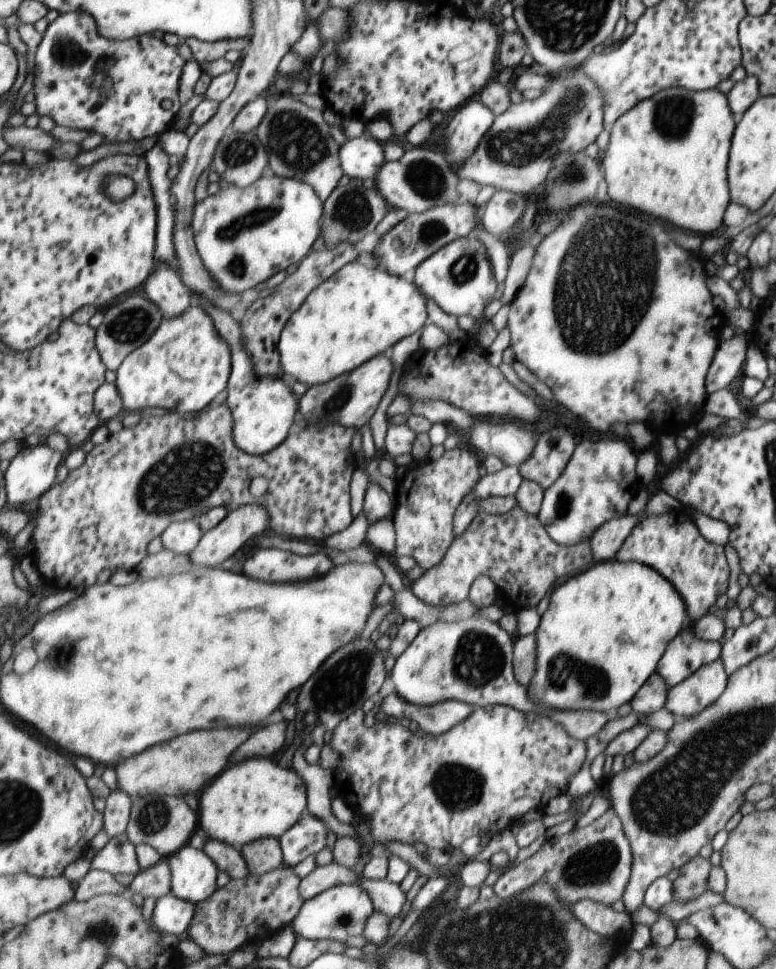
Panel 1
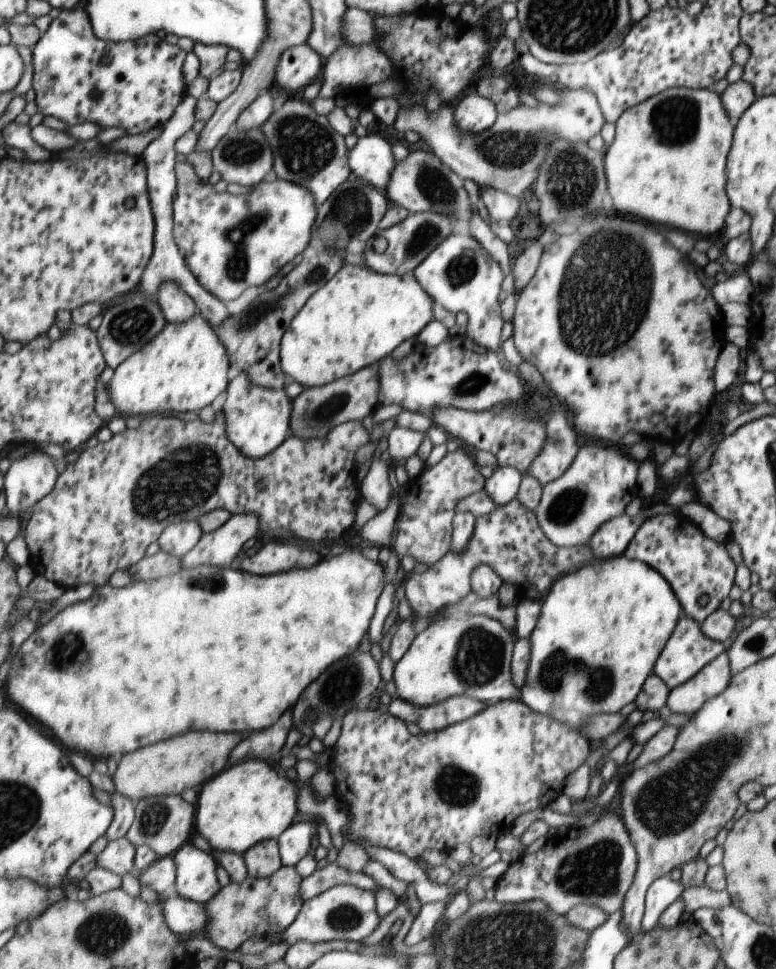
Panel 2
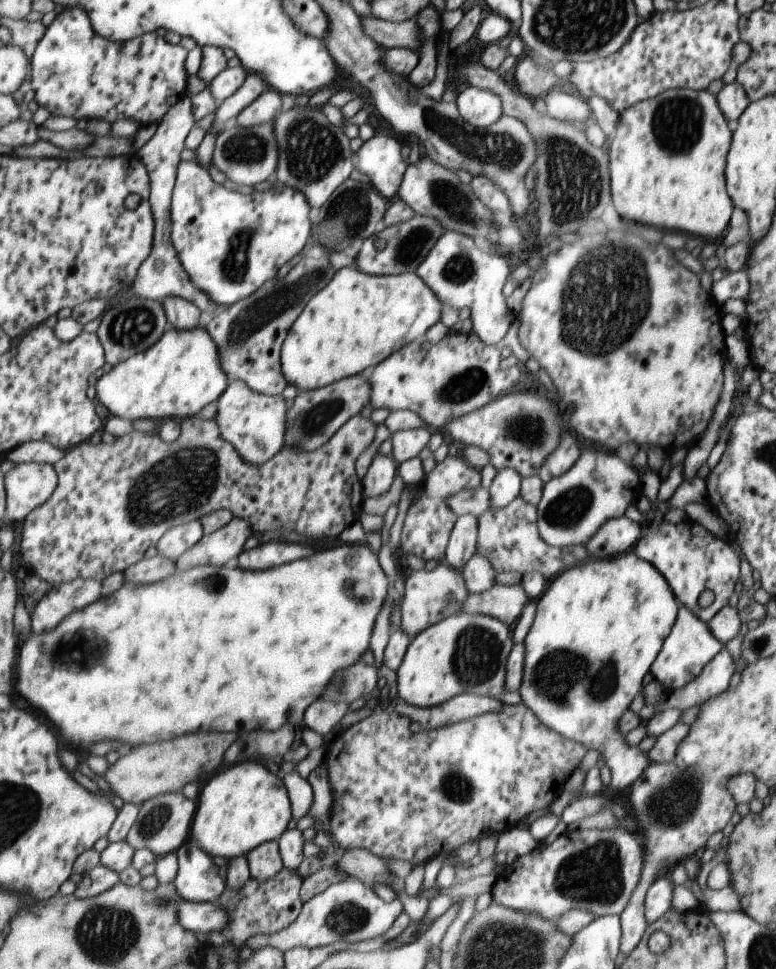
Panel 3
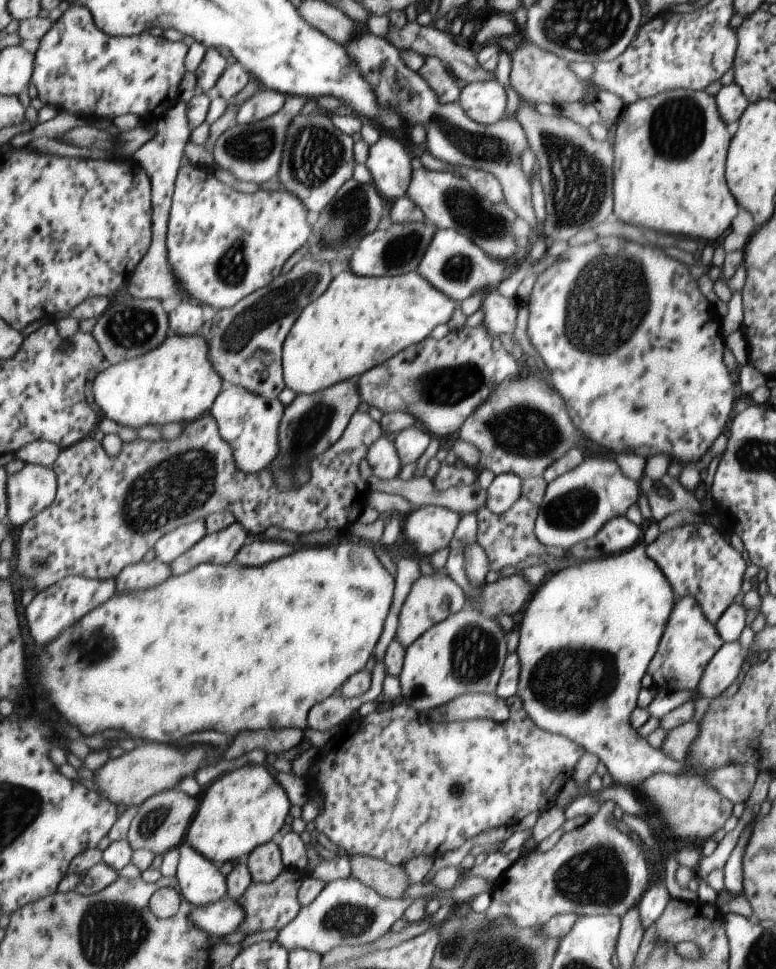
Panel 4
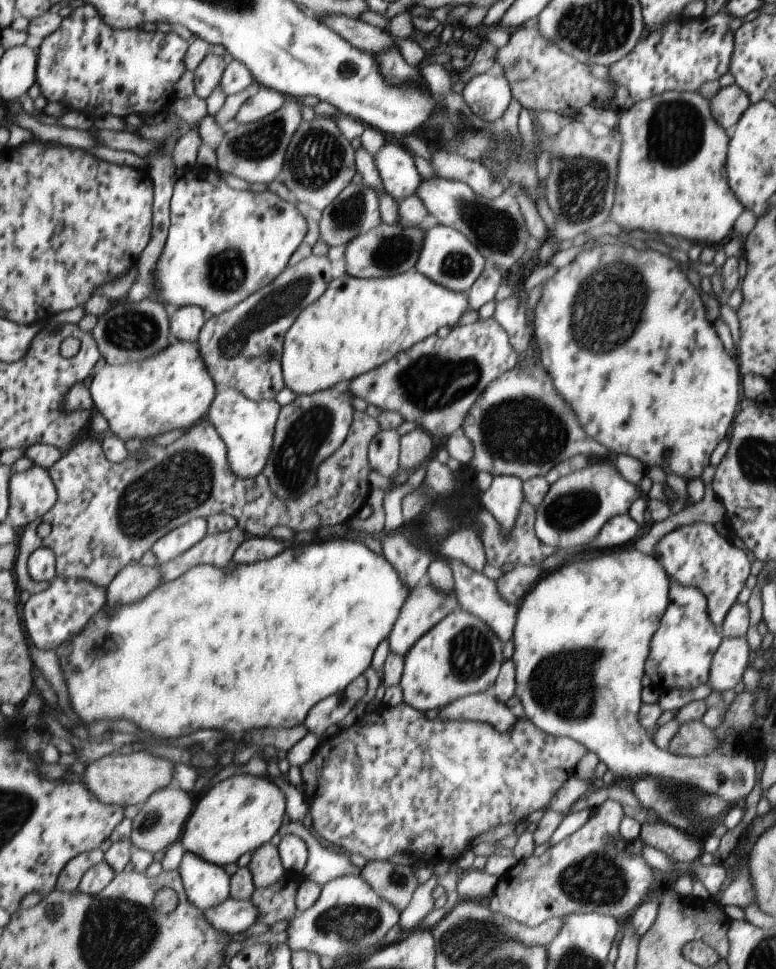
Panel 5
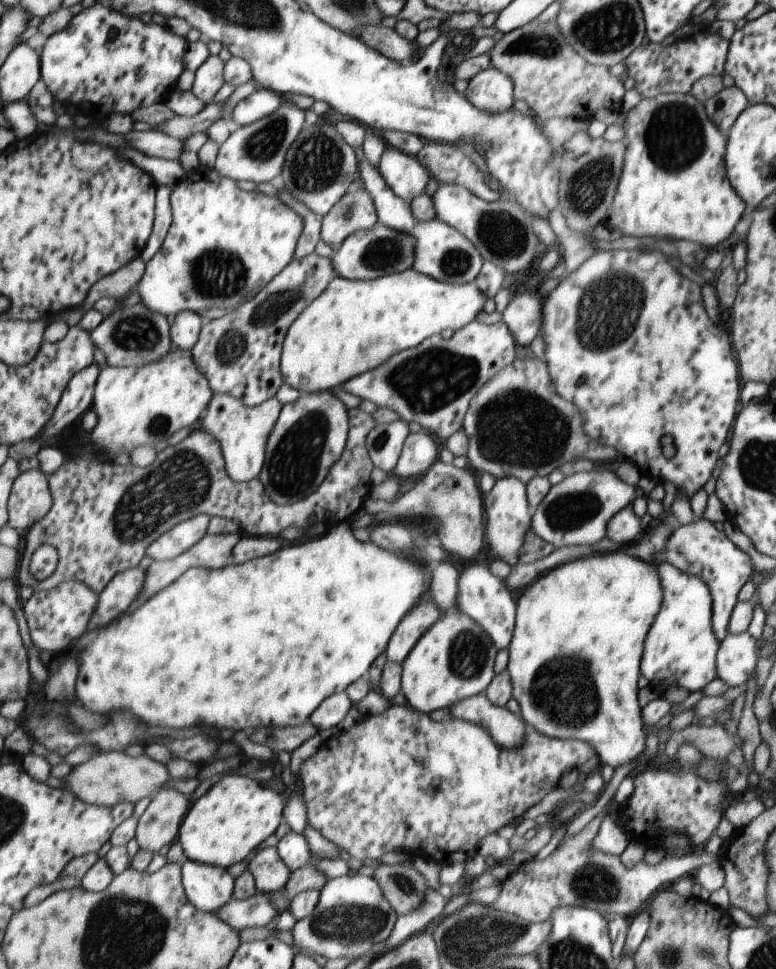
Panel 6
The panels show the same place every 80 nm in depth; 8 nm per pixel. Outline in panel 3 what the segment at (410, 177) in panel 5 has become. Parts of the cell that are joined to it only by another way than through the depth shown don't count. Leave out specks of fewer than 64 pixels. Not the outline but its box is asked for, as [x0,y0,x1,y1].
[355,134,407,201]

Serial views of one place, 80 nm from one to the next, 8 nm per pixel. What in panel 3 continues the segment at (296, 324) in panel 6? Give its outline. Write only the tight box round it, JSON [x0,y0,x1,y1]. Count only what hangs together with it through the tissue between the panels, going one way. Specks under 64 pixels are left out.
[282,265,442,391]

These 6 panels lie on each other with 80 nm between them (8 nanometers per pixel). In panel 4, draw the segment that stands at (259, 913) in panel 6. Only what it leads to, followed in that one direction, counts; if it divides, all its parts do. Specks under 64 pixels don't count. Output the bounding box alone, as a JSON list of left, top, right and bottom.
[190,896,246,936]

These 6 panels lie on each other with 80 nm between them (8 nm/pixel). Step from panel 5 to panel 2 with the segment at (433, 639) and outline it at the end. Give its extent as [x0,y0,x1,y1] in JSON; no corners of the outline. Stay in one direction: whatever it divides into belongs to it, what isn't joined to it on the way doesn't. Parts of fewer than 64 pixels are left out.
[392,615,521,707]

